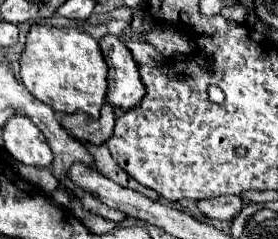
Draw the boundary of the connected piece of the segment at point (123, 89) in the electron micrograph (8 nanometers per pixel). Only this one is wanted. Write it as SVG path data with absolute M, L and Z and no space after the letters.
M107 34L105 38L101 38L99 44L109 64L107 102L113 108L123 108L123 110L135 108L145 96L145 86L139 78L137 62L133 60L131 52L117 36Z

